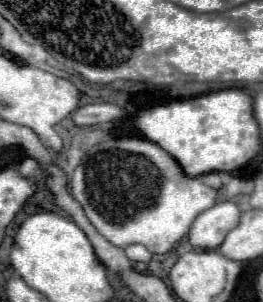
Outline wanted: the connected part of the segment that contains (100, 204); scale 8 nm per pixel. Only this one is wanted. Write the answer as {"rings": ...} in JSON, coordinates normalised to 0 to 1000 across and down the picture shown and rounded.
{"rings":[[[464,457],[350,483],[281,563],[266,589],[266,629],[274,649],[312,675],[335,728],[411,801],[449,821],[548,808],[578,841],[631,841],[715,775],[738,722],[829,669],[829,636],[814,623],[760,603],[760,589],[700,583],[677,536],[593,470],[555,457]]]}

